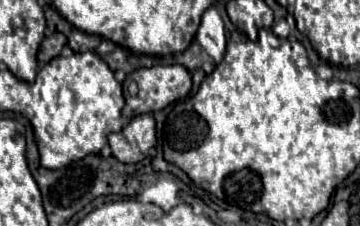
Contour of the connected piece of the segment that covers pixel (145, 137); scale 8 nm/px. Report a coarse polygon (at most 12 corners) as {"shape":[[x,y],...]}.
{"shape":[[139,115],[109,135],[123,163],[143,161],[155,145],[153,115]]}

